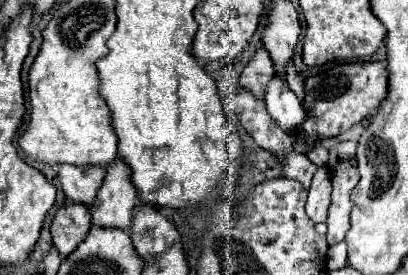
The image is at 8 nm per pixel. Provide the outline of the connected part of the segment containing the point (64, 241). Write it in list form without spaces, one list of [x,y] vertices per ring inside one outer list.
[[[65,204],[55,212],[51,222],[53,246],[59,250],[61,258],[67,258],[89,234],[91,214],[83,204]]]

